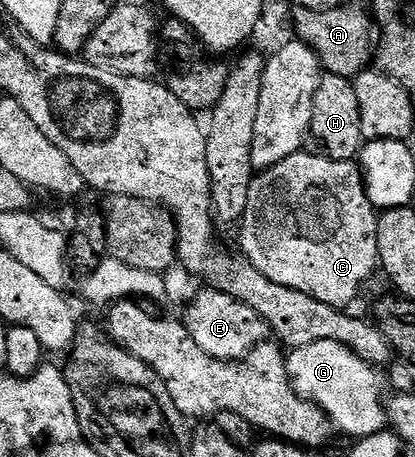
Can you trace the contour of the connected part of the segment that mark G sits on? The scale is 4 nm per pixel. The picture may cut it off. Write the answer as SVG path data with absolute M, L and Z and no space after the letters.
M328 340L294 348L288 353L285 365L298 396L310 404L318 404L329 415L329 421L338 433L364 438L386 431L385 380L374 365L359 358L359 354L352 352L347 345Z

